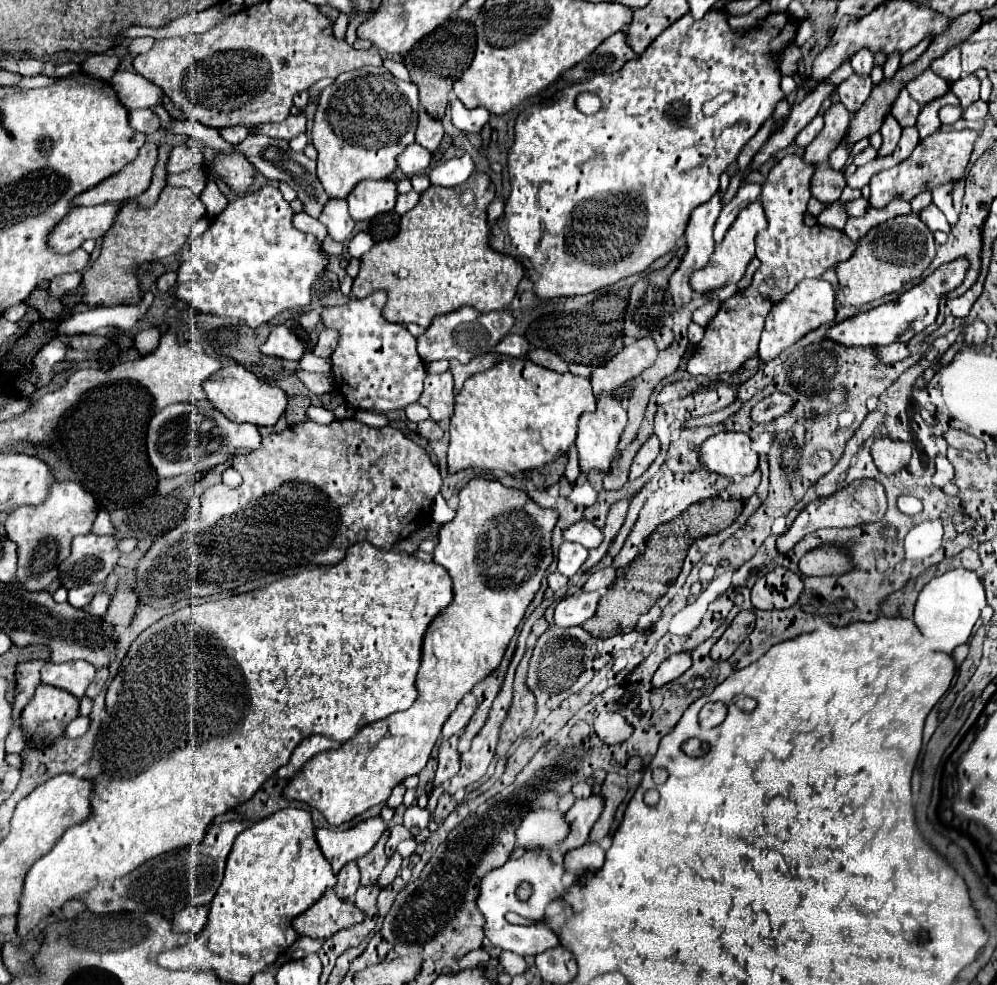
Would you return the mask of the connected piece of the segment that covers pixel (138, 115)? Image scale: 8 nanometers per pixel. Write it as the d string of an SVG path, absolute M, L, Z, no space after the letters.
M131 111L129 113L129 125L135 129L135 131L141 131L141 133L155 133L159 129L159 119L153 111Z

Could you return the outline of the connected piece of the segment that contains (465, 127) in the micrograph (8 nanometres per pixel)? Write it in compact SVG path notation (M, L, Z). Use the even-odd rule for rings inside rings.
M453 99L451 115L453 115L453 125L465 133L481 133L481 129L489 125L491 119L491 113L485 107L467 109L459 99Z

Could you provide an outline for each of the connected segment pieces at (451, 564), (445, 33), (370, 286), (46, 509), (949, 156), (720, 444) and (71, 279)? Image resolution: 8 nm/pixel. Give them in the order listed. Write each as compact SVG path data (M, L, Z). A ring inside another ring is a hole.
M481 477L471 479L471 481L461 489L459 499L461 499L461 501L459 501L457 515L455 515L453 521L449 521L449 523L445 523L445 525L441 527L441 531L439 531L439 545L435 547L435 553L433 553L435 563L443 565L443 567L449 571L449 575L451 575L451 581L453 581L453 601L429 623L429 631L427 631L425 637L423 637L421 667L419 667L419 671L417 671L417 685L415 685L415 687L417 687L417 693L419 693L417 701L415 701L407 711L393 713L393 715L389 715L389 719L381 719L381 721L375 721L375 723L365 725L355 737L351 737L349 741L345 741L339 749L329 749L329 751L323 751L321 755L315 755L313 759L309 759L309 763L305 763L305 767L303 767L297 775L293 775L293 777L289 779L289 783L285 785L285 789L283 789L283 793L281 793L283 799L295 799L295 801L301 801L301 803L307 803L307 805L315 807L331 825L343 825L343 823L351 821L353 817L365 813L365 811L371 809L373 805L385 803L385 801L389 799L389 795L391 795L391 789L393 789L397 783L405 781L409 775L415 775L415 773L419 773L419 771L425 767L425 763L427 763L427 759L429 759L429 755L431 755L431 749L433 749L435 741L437 741L439 735L441 735L441 727L443 727L445 719L455 711L455 707L457 707L457 703L463 699L463 695L467 695L467 693L473 689L475 683L479 683L481 679L485 679L485 675L489 675L489 671L493 671L493 667L497 667L497 663L501 663L503 653L505 653L505 647L509 645L511 637L515 635L515 629L519 627L519 623L521 623L521 619L523 619L523 615L525 615L527 605L533 601L535 593L539 591L539 583L541 583L541 579L543 579L547 567L551 565L551 531L553 531L553 527L555 527L555 523L557 523L557 511L541 509L541 507L537 507L523 491L509 489L509 487L503 487L499 481L481 479Z
M451 19L439 29L435 29L431 35L423 37L407 55L405 55L405 65L411 73L411 81L419 87L419 99L421 105L429 115L435 119L441 119L445 115L447 103L449 103L449 93L451 85L455 79L461 77L461 73L469 67L475 51L475 25L471 21L463 19ZM431 37L435 39L431 45Z
M479 173L479 181L469 181L463 187L431 185L429 189L425 189L421 193L421 201L417 203L417 207L413 207L401 217L399 233L391 239L375 243L373 249L361 257L361 271L359 277L353 281L351 295L355 299L363 299L371 295L375 289L387 291L383 317L399 325L417 323L421 327L429 327L433 317L457 311L463 305L471 305L479 311L505 309L513 301L525 269L517 259L501 255L489 245L491 229L487 223L487 207L493 199L495 199L495 185L485 173Z
M55 481L49 499L41 507L17 507L5 521L5 531L19 547L17 585L25 591L45 591L59 579L59 563L71 553L75 535L87 535L97 517L97 503L75 481Z
M963 129L963 131L937 131L933 135L929 135L927 139L923 139L915 151L901 161L899 165L877 173L870 180L870 198L869 203L875 209L883 209L887 207L889 201L893 199L905 199L911 201L915 195L929 191L937 185L945 185L945 183L955 183L959 179L963 179L969 157L973 153L973 145L975 145L977 133L971 129ZM893 195L893 199L891 199Z
M717 433L701 447L701 463L725 477L745 477L757 469L759 455L751 449L747 433Z
M81 273L61 275L61 277L57 277L57 279L53 279L53 281L51 281L51 285L49 285L47 293L49 293L51 297L57 297L57 299L61 299L65 293L73 291L73 289L75 289L79 283L81 283Z

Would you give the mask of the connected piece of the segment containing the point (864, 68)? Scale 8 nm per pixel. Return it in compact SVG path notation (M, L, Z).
M859 51L851 59L851 67L855 69L855 75L859 75L859 77L869 75L871 69L873 69L873 55L869 55L869 51Z

